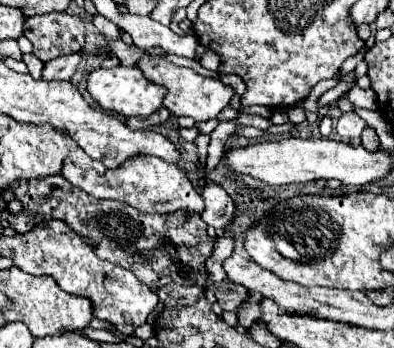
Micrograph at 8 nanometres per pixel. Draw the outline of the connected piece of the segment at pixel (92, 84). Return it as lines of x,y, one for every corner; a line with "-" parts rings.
113,67
113,69
95,69
87,77
87,91
93,97
95,103
101,105
105,111
113,111
125,117
149,117
161,107
161,101
165,99
165,87
149,83
139,67

